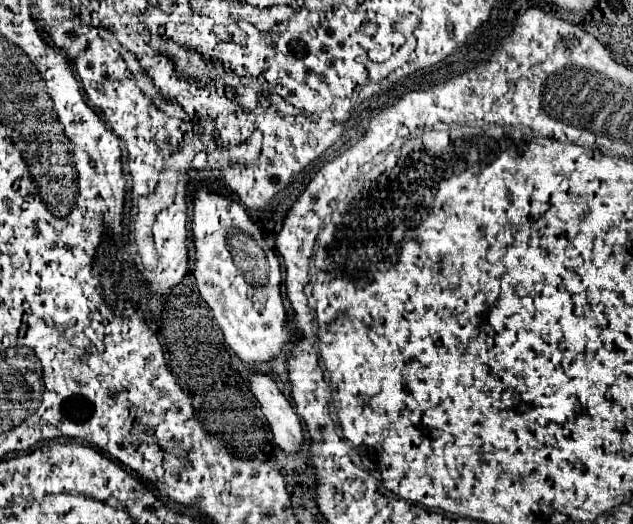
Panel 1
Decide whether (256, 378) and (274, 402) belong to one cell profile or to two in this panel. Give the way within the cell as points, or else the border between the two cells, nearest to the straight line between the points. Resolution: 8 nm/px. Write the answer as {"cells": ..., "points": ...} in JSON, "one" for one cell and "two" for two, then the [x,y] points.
{"cells":"one","points":[[265,391]]}

